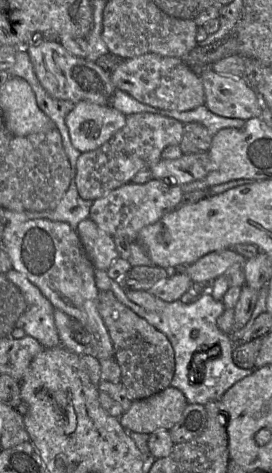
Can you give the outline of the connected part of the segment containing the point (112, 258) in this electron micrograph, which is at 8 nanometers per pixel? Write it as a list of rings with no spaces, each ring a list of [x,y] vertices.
[[[90,218],[78,224],[77,232],[95,269],[107,271],[120,257],[113,237]]]

